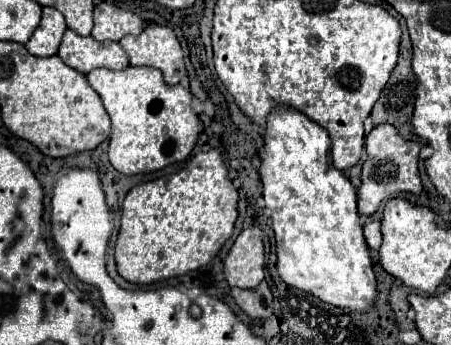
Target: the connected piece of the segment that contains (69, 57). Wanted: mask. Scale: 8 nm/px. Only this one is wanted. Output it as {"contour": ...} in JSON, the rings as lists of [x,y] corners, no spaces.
{"contour":[[[67,29],[57,53],[65,65],[79,73],[89,73],[95,67],[125,69],[129,67],[129,55],[115,41],[95,41],[91,35],[81,37]]]}

